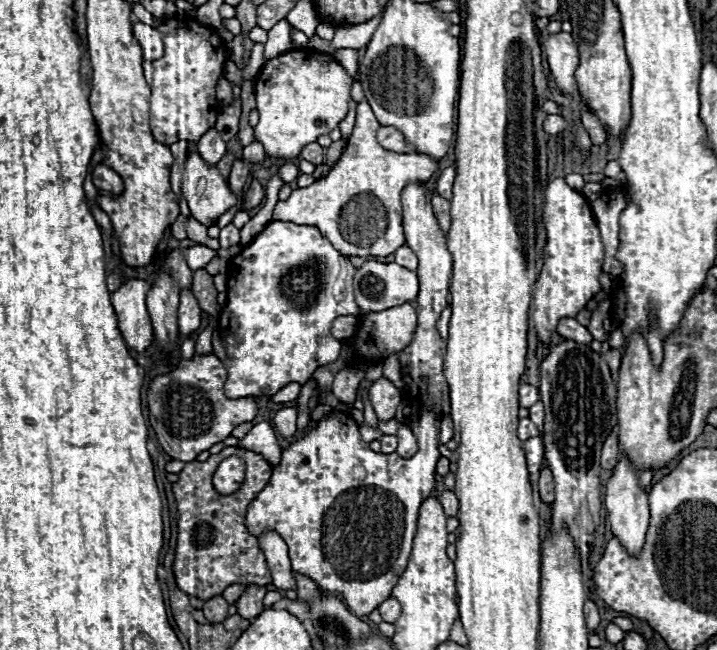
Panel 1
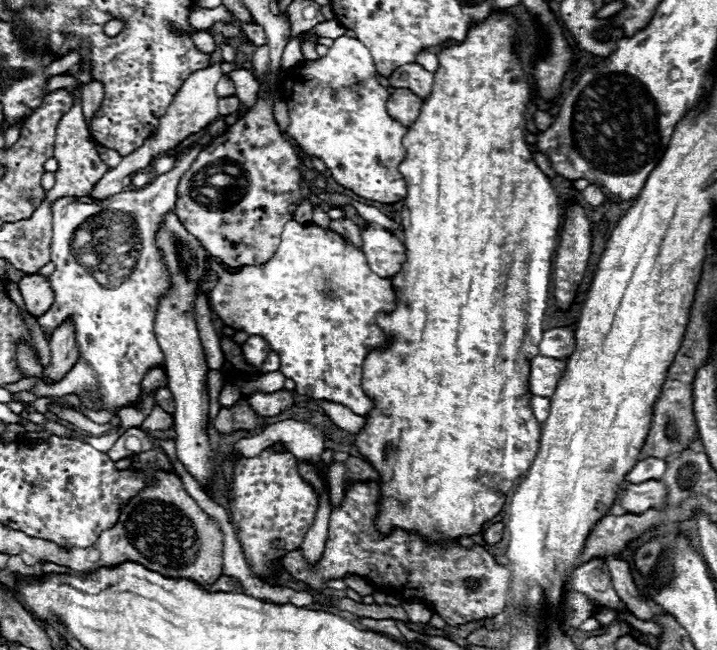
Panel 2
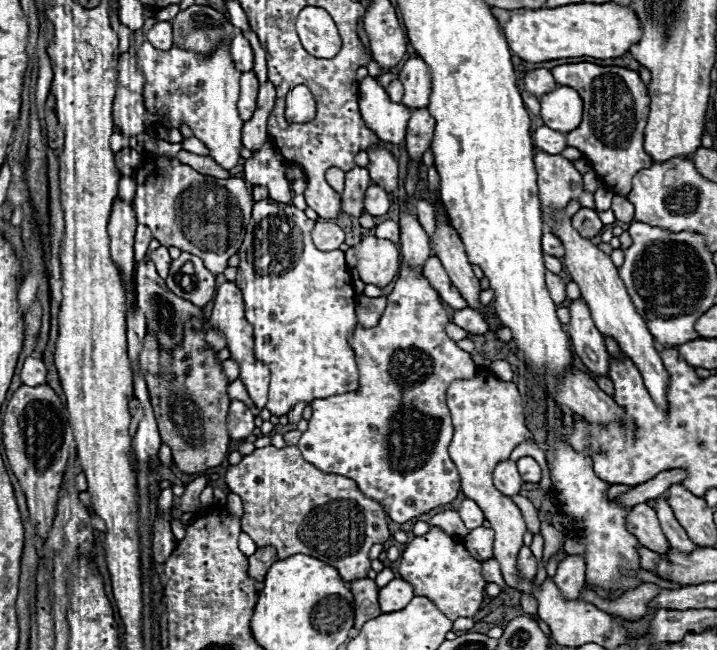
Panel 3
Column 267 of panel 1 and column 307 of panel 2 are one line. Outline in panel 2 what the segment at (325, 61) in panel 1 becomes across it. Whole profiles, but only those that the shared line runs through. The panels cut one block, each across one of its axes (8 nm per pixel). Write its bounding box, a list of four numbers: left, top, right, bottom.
[282,36,408,204]

